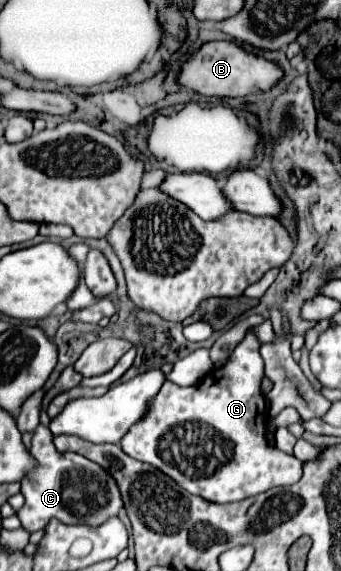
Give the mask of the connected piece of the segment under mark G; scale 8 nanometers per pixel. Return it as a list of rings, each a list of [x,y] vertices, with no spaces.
[[[249,329],[239,347],[235,347],[235,351],[231,353],[229,361],[223,367],[213,369],[199,385],[179,387],[171,381],[165,381],[159,397],[155,399],[155,403],[151,403],[147,419],[131,427],[131,431],[121,441],[121,449],[133,459],[161,469],[189,493],[201,495],[203,499],[213,503],[241,501],[245,497],[259,495],[271,487],[295,483],[301,475],[301,461],[295,455],[289,455],[277,447],[269,447],[265,439],[267,401],[261,391],[261,381],[265,373],[259,347],[259,337]]]

